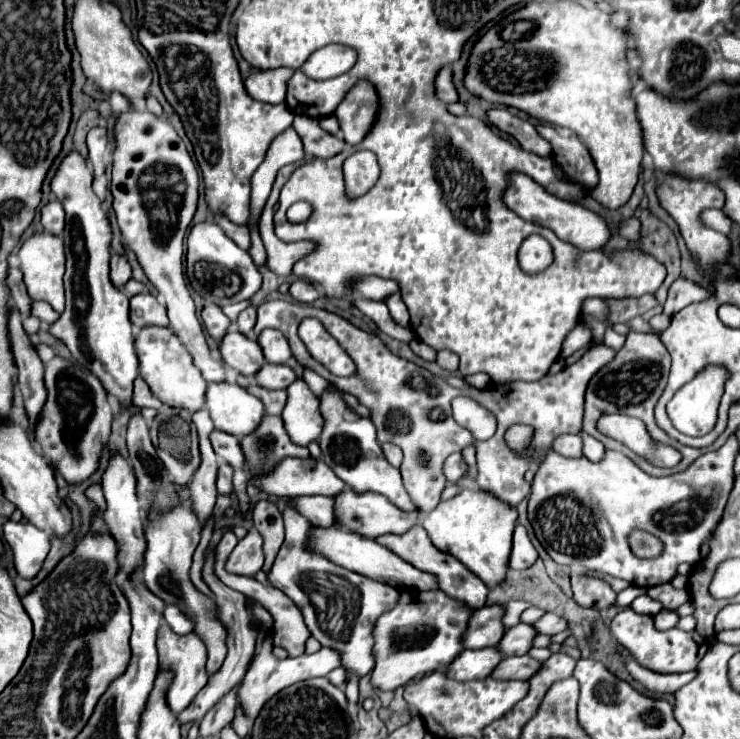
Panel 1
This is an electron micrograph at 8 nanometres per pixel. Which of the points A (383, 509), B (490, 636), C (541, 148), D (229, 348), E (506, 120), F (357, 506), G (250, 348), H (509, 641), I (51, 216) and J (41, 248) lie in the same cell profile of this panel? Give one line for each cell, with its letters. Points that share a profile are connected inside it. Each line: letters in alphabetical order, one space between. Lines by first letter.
A F
B
C E
D G
H
I
J

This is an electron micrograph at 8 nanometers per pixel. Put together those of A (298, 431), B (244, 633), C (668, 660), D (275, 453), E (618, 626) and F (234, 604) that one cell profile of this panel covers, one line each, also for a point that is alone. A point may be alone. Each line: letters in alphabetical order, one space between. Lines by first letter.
A
B F
C E
D

